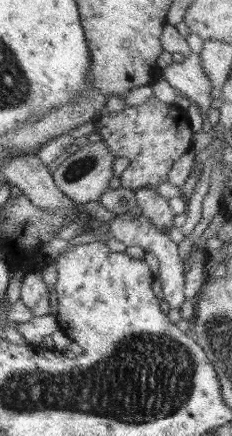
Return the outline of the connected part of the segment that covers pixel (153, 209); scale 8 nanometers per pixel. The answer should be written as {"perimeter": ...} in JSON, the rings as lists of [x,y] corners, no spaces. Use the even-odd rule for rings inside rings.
{"perimeter":[[[145,187],[133,190],[137,209],[152,223],[153,227],[163,230],[173,225],[174,212],[169,208],[168,199],[161,196],[157,191],[158,187]]]}

